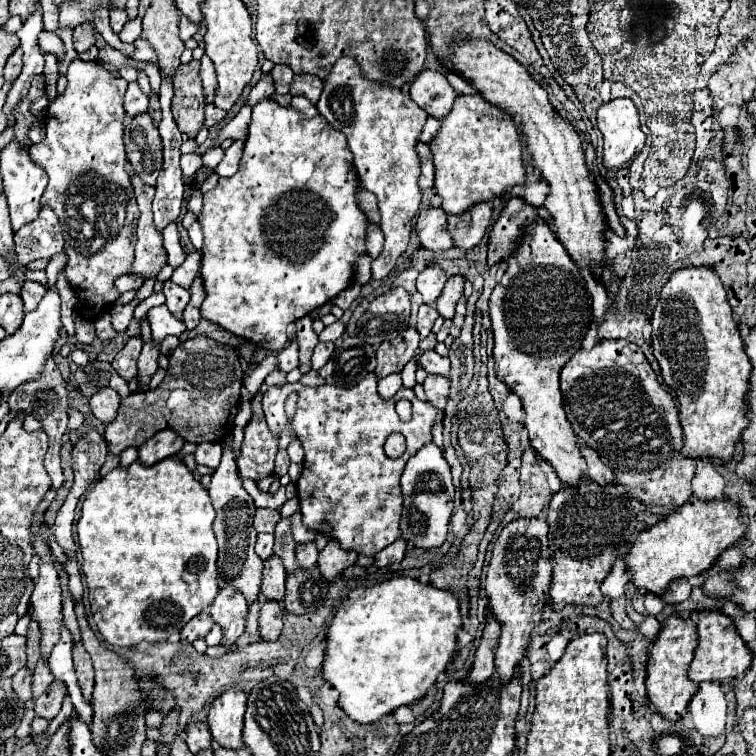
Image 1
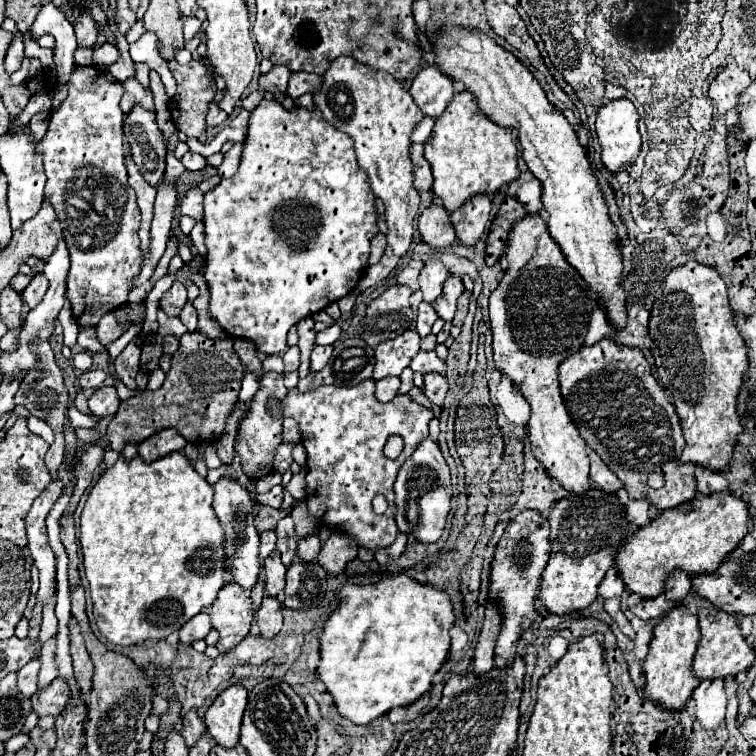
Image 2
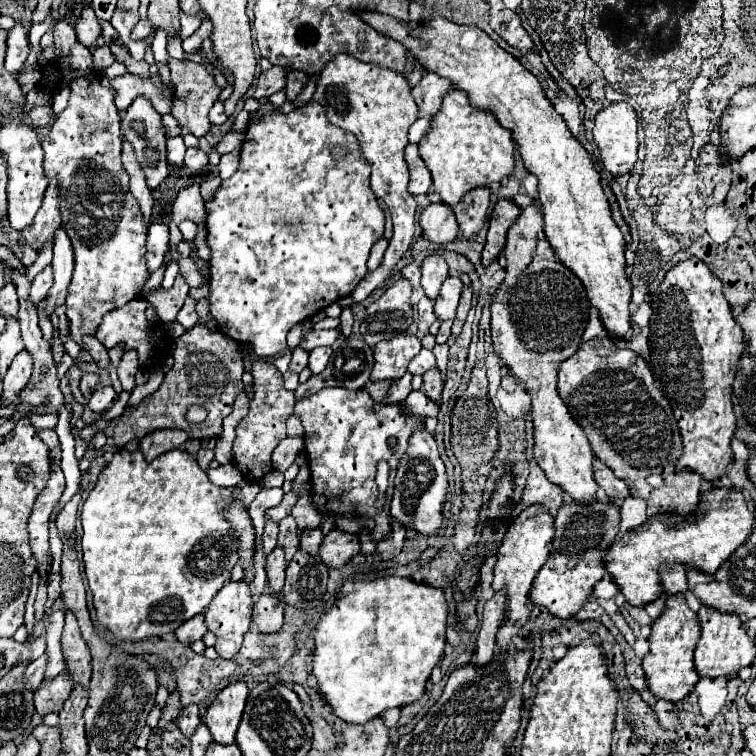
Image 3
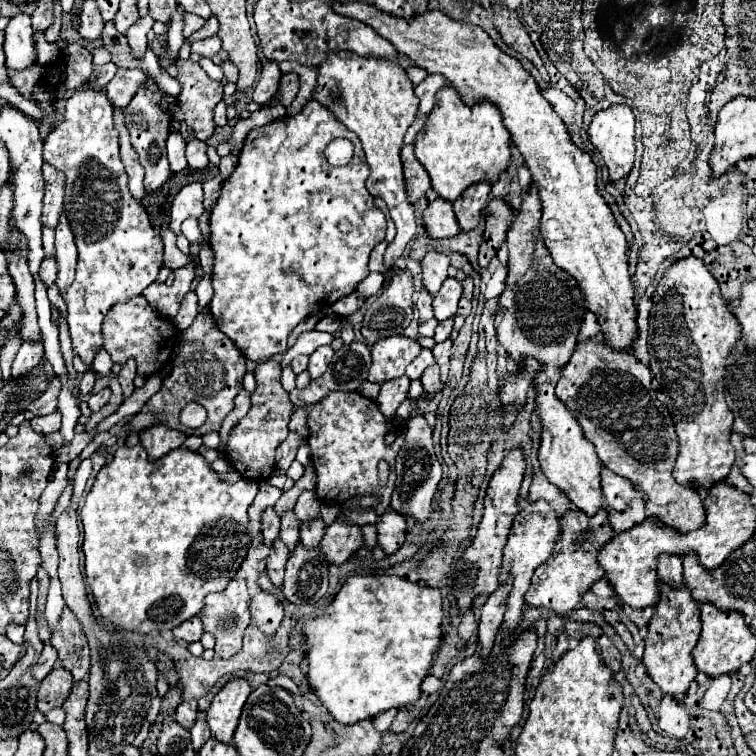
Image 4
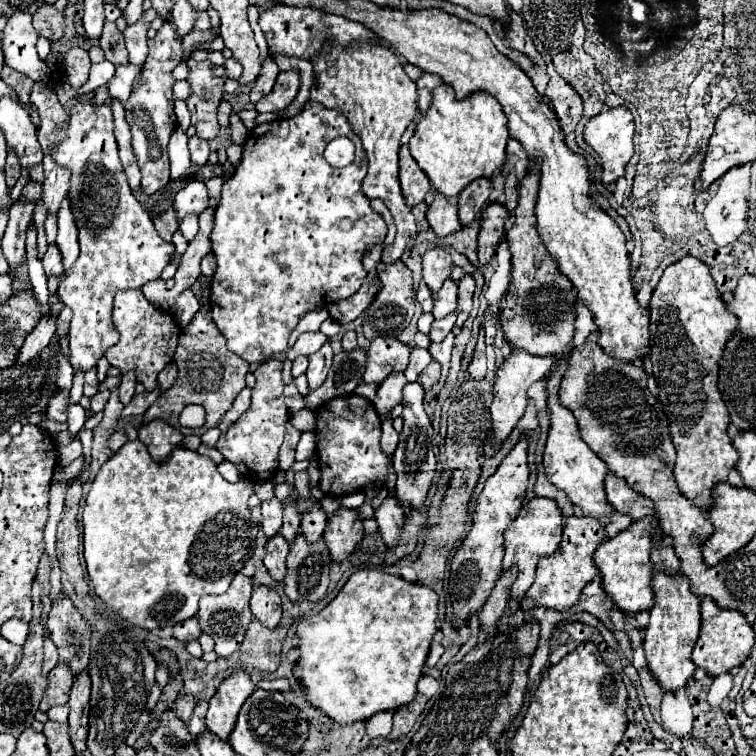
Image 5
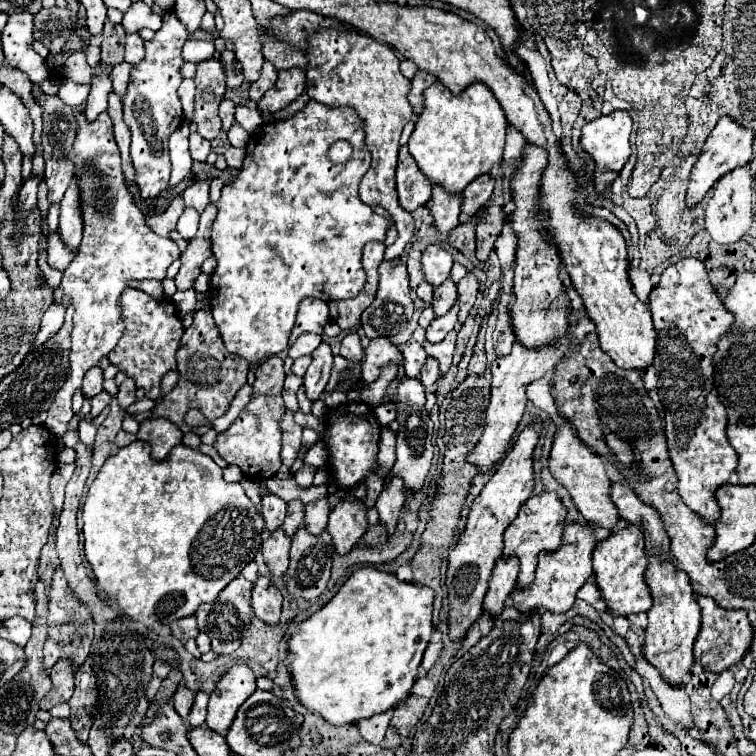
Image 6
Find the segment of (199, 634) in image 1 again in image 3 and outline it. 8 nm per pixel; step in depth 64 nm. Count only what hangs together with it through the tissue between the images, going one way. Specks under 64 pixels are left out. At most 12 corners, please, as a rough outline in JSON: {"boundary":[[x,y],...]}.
{"boundary":[[204,614],[176,628],[182,644],[192,644],[206,634]]}

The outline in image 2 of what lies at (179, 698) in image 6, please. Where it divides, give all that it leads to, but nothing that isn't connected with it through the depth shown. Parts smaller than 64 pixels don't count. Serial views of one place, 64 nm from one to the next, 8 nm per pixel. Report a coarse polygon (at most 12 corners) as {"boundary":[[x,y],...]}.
{"boundary":[[196,708],[182,718],[182,736],[188,746],[206,732]]}

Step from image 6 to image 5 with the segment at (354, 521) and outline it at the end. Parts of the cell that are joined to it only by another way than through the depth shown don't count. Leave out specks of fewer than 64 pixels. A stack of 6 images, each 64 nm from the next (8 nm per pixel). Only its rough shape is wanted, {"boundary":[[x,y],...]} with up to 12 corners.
{"boundary":[[340,506],[322,538],[336,562],[364,538],[358,510]]}

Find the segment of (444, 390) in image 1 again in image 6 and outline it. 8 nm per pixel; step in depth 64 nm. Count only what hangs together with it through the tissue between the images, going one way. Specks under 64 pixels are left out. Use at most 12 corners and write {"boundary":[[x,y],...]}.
{"boundary":[[428,356],[420,382],[428,388],[440,378],[438,360]]}

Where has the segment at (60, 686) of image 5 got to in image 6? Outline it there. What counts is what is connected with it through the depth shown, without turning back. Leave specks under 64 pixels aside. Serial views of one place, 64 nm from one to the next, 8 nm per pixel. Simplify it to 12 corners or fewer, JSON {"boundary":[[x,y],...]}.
{"boundary":[[68,658],[50,668],[52,690],[42,710],[68,702],[74,692],[74,668]]}

